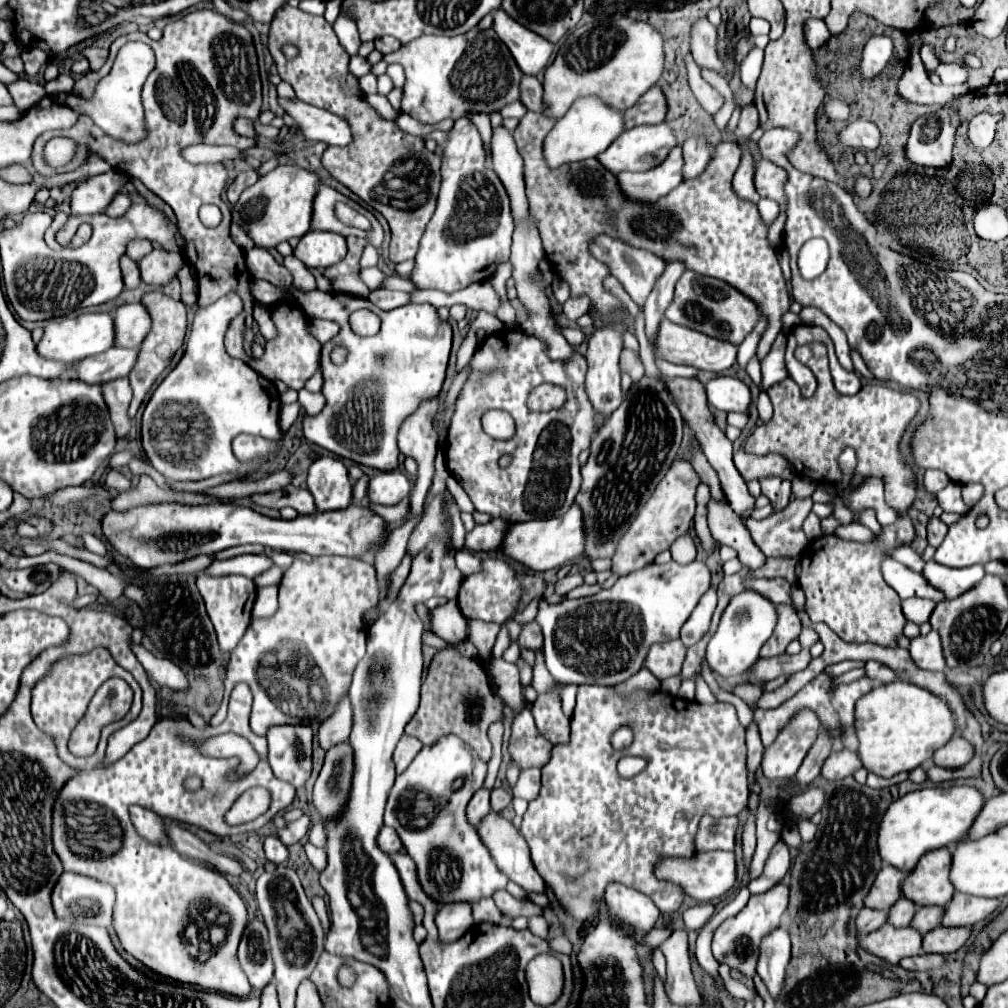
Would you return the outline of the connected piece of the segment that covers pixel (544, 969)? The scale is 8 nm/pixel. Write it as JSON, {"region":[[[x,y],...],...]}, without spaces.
{"region":[[[541,953],[525,969],[528,993],[537,1005],[550,1005],[563,993],[565,975],[561,961],[551,953]]]}

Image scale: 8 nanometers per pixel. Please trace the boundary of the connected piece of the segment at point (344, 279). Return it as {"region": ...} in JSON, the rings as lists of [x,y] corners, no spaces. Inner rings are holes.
{"region":[[[347,237],[347,255],[341,263],[329,267],[325,271],[327,279],[333,279],[333,291],[341,291],[341,293],[351,293],[357,297],[367,297],[369,295],[369,287],[359,279],[359,257],[363,247],[367,245],[365,239],[359,237]]]}

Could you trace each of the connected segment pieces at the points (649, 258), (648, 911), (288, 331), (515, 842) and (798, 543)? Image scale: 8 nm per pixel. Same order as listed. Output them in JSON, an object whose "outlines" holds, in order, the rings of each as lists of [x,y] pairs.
{"outlines":[[[[597,235],[591,243],[589,243],[589,251],[595,259],[599,259],[601,263],[605,263],[609,267],[609,273],[613,277],[617,277],[621,281],[621,285],[625,287],[625,291],[631,295],[631,299],[639,305],[645,303],[653,283],[657,281],[657,277],[661,275],[661,271],[665,269],[665,263],[661,257],[657,257],[651,251],[639,249],[639,247],[631,247],[627,243],[623,243],[621,239],[613,239],[609,235]]],[[[609,883],[605,889],[605,899],[613,917],[639,931],[649,931],[659,917],[655,903],[641,891],[627,885]]],[[[279,303],[273,313],[271,319],[275,323],[277,329],[277,337],[273,337],[271,341],[267,341],[265,345],[265,353],[259,359],[251,359],[249,367],[253,367],[259,375],[267,377],[269,381],[279,379],[283,383],[287,383],[291,389],[301,389],[305,385],[305,381],[317,371],[319,367],[319,351],[321,351],[321,343],[317,343],[317,339],[313,339],[309,335],[309,331],[305,331],[307,327],[307,317],[301,313],[301,309],[291,307],[287,303]]],[[[489,813],[483,821],[481,821],[481,827],[477,829],[479,831],[479,837],[481,841],[489,847],[497,867],[511,879],[515,881],[517,885],[521,885],[523,889],[527,891],[533,891],[533,893],[543,893],[545,891],[545,881],[541,879],[541,875],[535,871],[533,863],[531,863],[531,855],[529,855],[529,847],[525,843],[525,839],[521,837],[521,833],[513,827],[511,821],[503,819],[499,813]]],[[[811,497],[793,499],[789,503],[789,509],[769,515],[763,521],[747,519],[747,529],[757,547],[767,557],[799,559],[807,547],[807,537],[801,525],[811,511],[811,505]]]]}

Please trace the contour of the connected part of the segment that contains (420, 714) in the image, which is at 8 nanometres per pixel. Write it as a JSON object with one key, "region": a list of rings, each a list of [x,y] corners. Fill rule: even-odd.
{"region":[[[447,647],[437,651],[429,665],[427,679],[421,685],[421,705],[405,727],[405,733],[417,737],[423,741],[423,745],[433,745],[441,735],[453,733],[473,747],[487,763],[491,759],[491,741],[487,737],[487,729],[493,721],[501,719],[503,703],[495,695],[481,661],[461,657],[453,647]]]}

